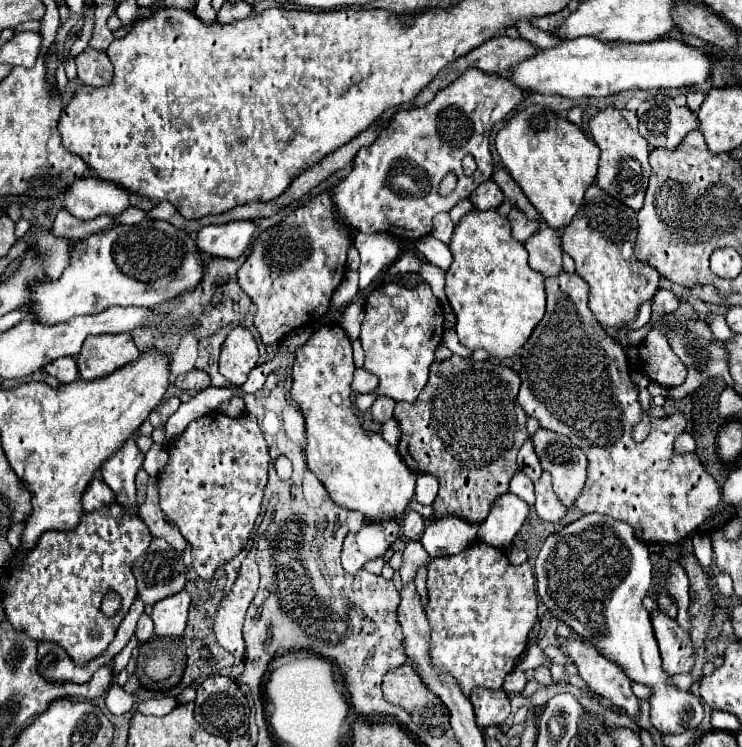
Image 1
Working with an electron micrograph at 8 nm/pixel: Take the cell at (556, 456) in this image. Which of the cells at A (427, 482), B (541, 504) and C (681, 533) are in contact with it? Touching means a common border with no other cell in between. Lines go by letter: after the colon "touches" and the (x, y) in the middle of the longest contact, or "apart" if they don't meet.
A: apart
B: touches (553, 490)
C: touches (577, 448)

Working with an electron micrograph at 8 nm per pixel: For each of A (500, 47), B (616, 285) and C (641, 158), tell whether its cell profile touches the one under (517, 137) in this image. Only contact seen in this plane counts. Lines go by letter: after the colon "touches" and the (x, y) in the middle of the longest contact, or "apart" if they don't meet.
A: apart
B: touches (579, 208)
C: touches (598, 156)

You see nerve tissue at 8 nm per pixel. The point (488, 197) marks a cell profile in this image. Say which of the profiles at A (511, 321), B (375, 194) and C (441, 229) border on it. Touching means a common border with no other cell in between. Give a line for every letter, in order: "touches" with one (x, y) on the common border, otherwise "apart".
A: touches (484, 210)
B: touches (477, 186)
C: apart

